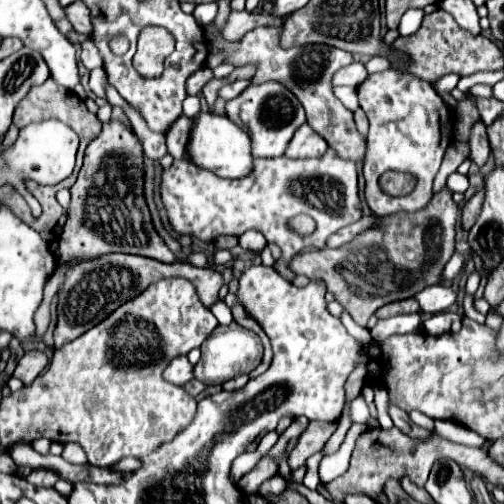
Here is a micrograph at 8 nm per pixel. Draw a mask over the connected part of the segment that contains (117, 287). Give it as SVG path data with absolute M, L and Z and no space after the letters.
M109 253L91 261L81 261L75 267L65 271L65 281L59 287L59 305L57 305L57 329L55 329L55 349L65 343L81 337L85 331L101 323L107 315L111 315L125 301L139 295L151 283L165 277L183 277L189 279L197 287L199 299L203 299L205 307L211 307L219 301L219 289L223 285L223 275L215 269L199 269L191 263L161 263L155 259L139 257L139 255L123 255Z

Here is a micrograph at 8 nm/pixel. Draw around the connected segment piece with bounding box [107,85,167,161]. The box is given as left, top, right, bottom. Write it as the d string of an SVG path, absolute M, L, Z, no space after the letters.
M107 85L107 101L109 101L111 105L119 105L119 107L125 111L125 115L127 115L131 127L133 127L133 133L135 133L135 135L139 137L139 141L143 143L145 155L147 155L149 159L159 161L159 159L167 153L165 137L159 135L159 133L155 133L155 131L151 131L151 129L147 127L147 123L143 123L143 117L135 111L135 107L131 107L111 85Z

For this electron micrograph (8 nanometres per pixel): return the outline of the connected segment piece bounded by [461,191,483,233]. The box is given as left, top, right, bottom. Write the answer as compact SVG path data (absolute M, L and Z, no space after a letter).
M483 191L475 193L475 195L465 203L465 207L463 207L463 211L461 211L461 229L463 229L465 233L473 227L475 219L479 217L481 205L483 205Z

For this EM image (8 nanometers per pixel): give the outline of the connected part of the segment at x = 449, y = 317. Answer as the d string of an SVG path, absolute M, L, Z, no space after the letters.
M445 311L445 313L439 313L439 315L433 315L429 319L425 319L425 331L427 335L443 335L451 329L451 323L457 319L457 315L453 315L451 311Z

